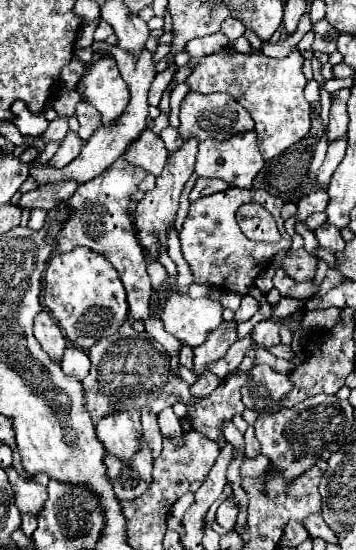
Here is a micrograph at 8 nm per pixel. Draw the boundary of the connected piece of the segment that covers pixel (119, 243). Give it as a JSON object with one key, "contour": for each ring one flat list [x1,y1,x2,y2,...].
{"contour":[[121,157,105,173,93,177,87,183,81,183,79,189,69,199,69,205,73,207,73,215,71,215,69,223,65,223,61,235,57,235,57,239,53,239,53,241,57,243,57,253,65,253,75,247,89,247,91,251,103,255,117,269,117,275,127,293,127,305,129,305,127,317,133,321,145,323,145,331,153,339,157,339,157,343,161,343,163,349,169,353,173,375,179,375,181,343,177,343,177,339,173,339,173,335,169,335,163,329,163,323,159,317,151,315,149,297,153,293,153,287,151,287,149,275,145,271,147,265,145,265,141,247,133,235,133,221,127,213,127,207,131,203,129,197,139,189,137,185,143,181,143,177,145,177,145,171,141,171,141,167,133,167,131,163,125,163,125,157]]}

